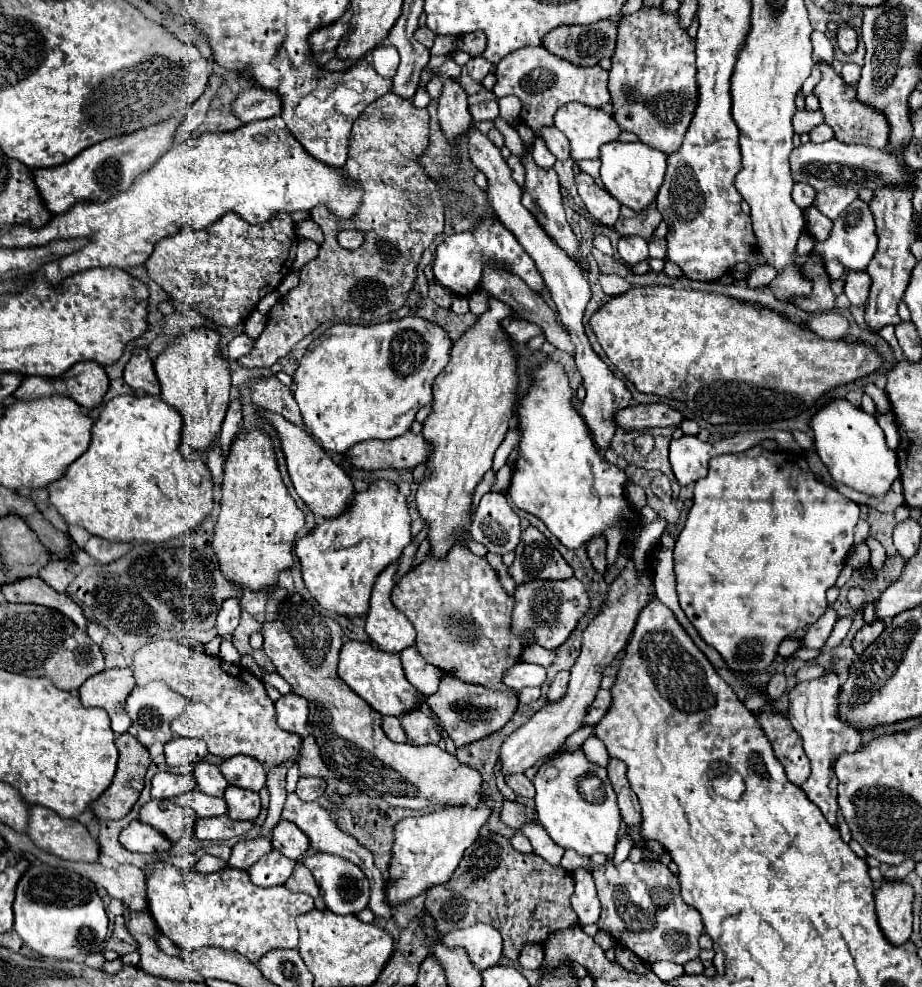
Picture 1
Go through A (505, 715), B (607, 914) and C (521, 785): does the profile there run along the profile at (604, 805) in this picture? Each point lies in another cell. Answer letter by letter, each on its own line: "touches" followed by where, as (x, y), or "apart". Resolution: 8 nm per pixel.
A: apart
B: touches (578, 853)
C: touches (533, 789)

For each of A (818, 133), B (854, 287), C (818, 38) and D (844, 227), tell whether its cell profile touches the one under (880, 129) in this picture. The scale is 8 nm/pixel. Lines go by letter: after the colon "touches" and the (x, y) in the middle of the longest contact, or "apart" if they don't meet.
A: touches (831, 128)
B: apart
C: touches (823, 61)
D: apart

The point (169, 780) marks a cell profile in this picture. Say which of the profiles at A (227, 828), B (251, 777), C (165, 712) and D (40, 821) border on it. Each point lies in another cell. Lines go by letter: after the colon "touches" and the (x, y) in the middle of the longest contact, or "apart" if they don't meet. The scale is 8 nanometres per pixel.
A: apart
B: apart
C: apart
D: apart

